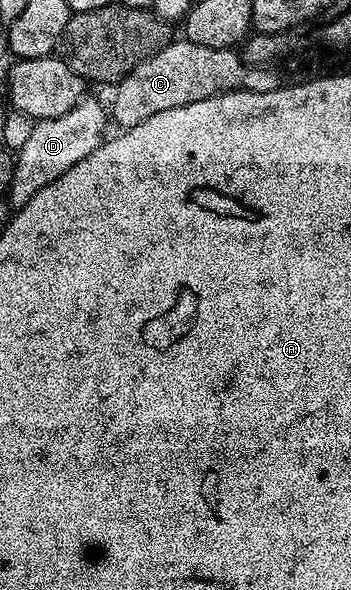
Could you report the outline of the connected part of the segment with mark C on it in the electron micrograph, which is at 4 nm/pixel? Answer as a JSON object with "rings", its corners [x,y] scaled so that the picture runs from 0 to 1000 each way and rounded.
{"rings":[[[533,68],[481,69],[439,95],[396,105],[342,134],[328,147],[330,161],[313,173],[313,193],[342,217],[387,214],[450,190],[507,183],[519,176],[553,176],[613,159],[647,159],[655,153],[732,153],[769,156],[803,144],[798,125],[772,110],[709,112],[661,81],[587,81]]]}

